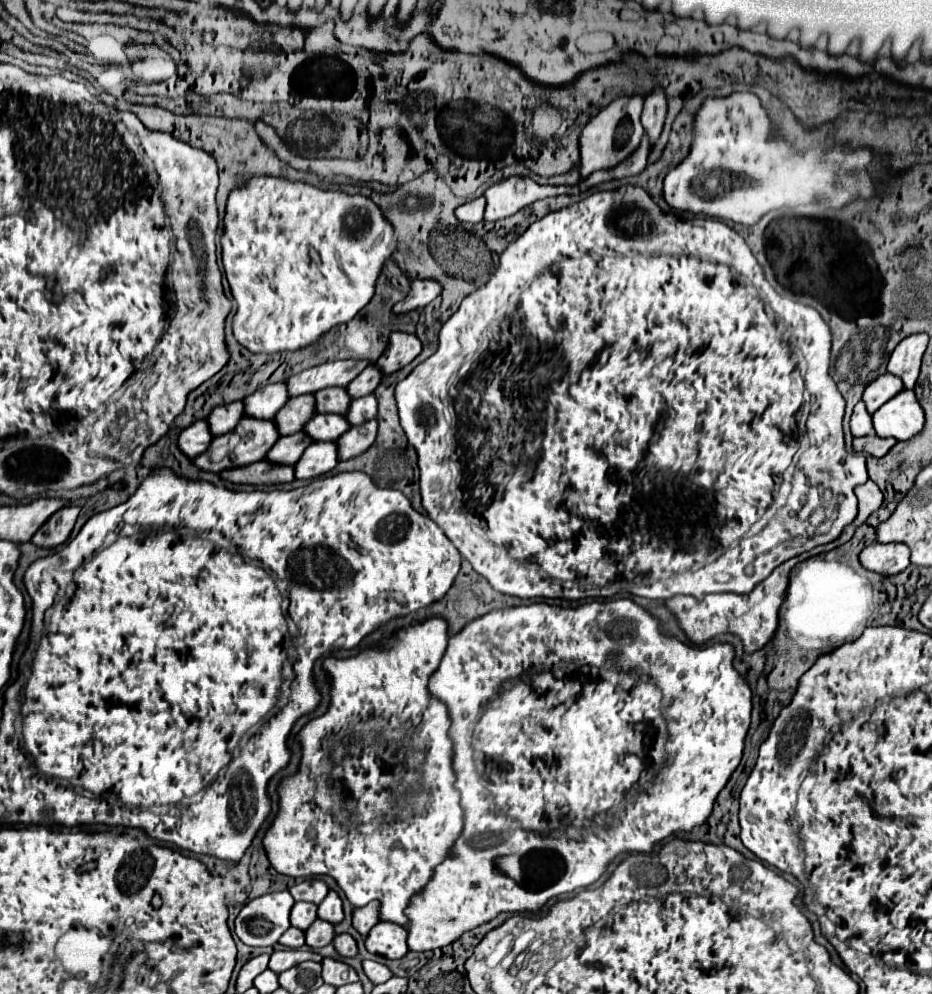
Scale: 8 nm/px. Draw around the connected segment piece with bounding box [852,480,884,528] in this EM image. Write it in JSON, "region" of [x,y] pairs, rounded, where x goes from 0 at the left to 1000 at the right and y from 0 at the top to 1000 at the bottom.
{"region":[[[931,483],[931,485],[925,487],[925,489],[921,489],[921,491],[918,491],[918,499],[921,499],[921,519],[918,519],[918,523],[914,525],[916,531],[921,531],[923,527],[927,527],[929,521],[931,521],[938,513],[942,513],[944,507],[946,507],[946,503],[948,503],[948,497],[944,495],[944,491],[942,491],[936,483]]]}

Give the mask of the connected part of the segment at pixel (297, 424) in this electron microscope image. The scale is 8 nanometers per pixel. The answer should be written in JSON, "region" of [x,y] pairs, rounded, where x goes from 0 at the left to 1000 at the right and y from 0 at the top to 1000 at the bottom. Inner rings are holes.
{"region":[[[318,398],[311,400],[294,419],[294,427],[300,439],[315,437],[324,433],[326,425],[330,425],[337,419],[337,398]]]}

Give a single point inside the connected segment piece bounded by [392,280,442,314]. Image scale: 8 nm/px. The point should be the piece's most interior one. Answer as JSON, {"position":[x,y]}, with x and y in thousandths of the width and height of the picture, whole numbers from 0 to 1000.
{"position":[452,294]}

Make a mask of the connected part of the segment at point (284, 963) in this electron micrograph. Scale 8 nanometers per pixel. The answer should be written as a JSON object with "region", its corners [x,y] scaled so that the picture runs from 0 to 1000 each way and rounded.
{"region":[[[300,956],[300,958],[294,958],[290,962],[290,970],[288,974],[296,980],[303,980],[305,976],[313,974],[313,972],[320,972],[322,968],[326,966],[339,966],[339,968],[345,968],[345,962],[339,960],[339,958],[333,958],[333,956]]]}

